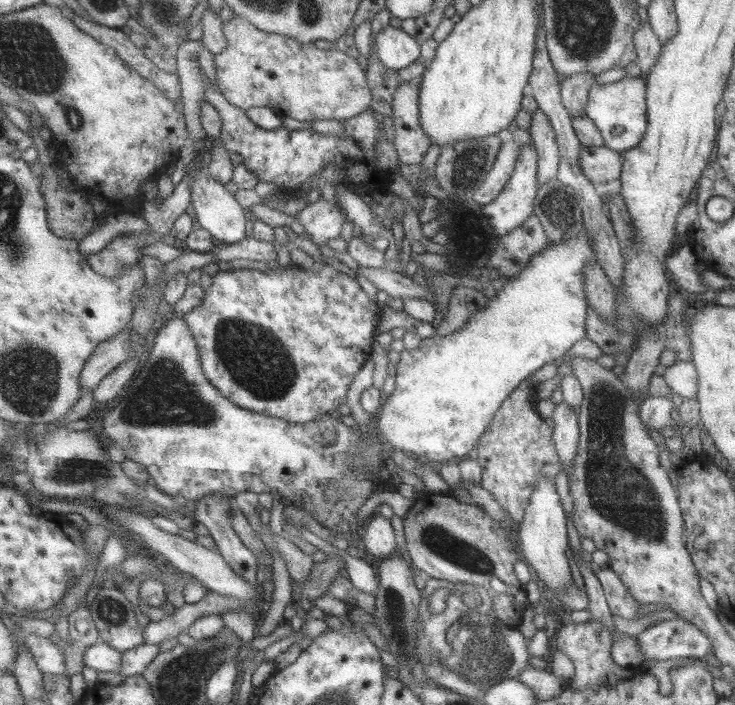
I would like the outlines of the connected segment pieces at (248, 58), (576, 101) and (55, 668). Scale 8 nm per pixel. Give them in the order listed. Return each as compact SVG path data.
M235 14L224 22L228 45L215 55L217 82L235 106L272 108L279 116L299 121L349 119L371 109L374 96L368 74L357 58L337 48L322 50L287 35L265 32Z
M577 73L563 78L560 83L559 96L561 105L569 113L570 118L585 113L587 106L587 91L594 84L593 73Z
M26 634L25 643L31 648L43 673L66 675L67 666L61 646L39 634Z

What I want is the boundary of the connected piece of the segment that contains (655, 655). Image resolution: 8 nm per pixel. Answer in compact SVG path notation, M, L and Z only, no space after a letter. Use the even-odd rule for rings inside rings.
M674 615L669 620L653 622L635 638L637 651L645 660L703 660L707 654L713 656L707 636L694 624Z

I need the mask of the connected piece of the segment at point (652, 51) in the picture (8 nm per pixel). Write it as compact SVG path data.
M648 21L639 23L633 31L633 46L637 54L635 63L640 68L642 76L647 76L649 69L659 57L661 41L657 39Z

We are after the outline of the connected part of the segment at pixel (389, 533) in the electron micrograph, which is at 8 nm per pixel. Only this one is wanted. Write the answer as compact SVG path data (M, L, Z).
M381 514L371 516L365 523L363 543L367 552L383 560L399 553L397 546L397 532L393 522Z

